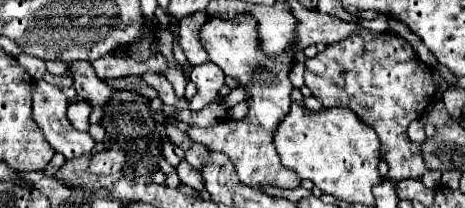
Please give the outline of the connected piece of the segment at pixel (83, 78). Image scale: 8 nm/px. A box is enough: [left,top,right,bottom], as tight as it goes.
[67,61,113,123]

